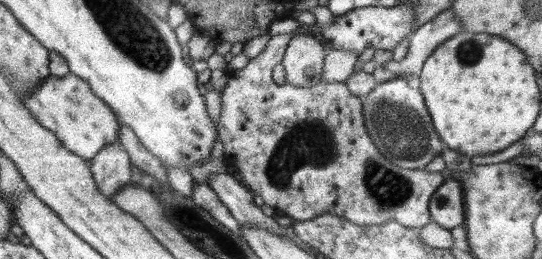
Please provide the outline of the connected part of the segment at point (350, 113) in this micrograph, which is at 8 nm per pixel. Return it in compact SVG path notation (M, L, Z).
M299 24L296 30L288 33L280 33L274 36L270 36L270 40L264 47L264 50L258 54L258 56L250 61L239 70L229 70L228 81L221 91L222 98L222 112L218 117L217 133L220 140L222 140L222 146L224 149L224 155L226 162L231 171L239 178L240 182L256 197L262 197L263 203L270 205L276 211L277 216L288 216L295 221L306 221L308 219L314 219L318 215L324 215L324 213L336 214L342 219L348 219L348 221L354 223L354 225L382 225L386 221L398 221L410 229L419 229L430 222L429 203L434 191L438 190L440 185L443 185L449 178L446 172L431 173L427 169L412 170L405 167L398 167L394 165L390 160L384 158L374 143L371 141L371 137L368 136L368 132L365 129L362 116L362 102L363 100L356 97L349 89L345 82L328 82L321 80L320 83L314 84L305 90L299 90L296 86L290 85L286 82L284 85L278 85L273 80L273 69L276 64L280 64L285 55L286 48L290 39L294 35L304 33L304 24Z

